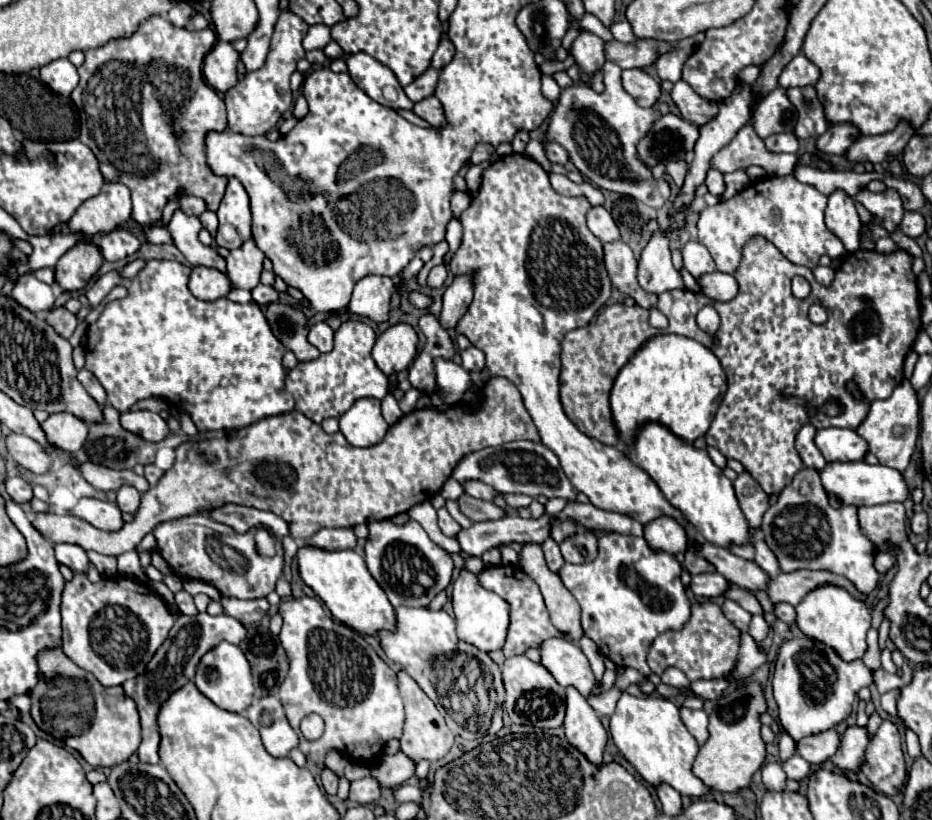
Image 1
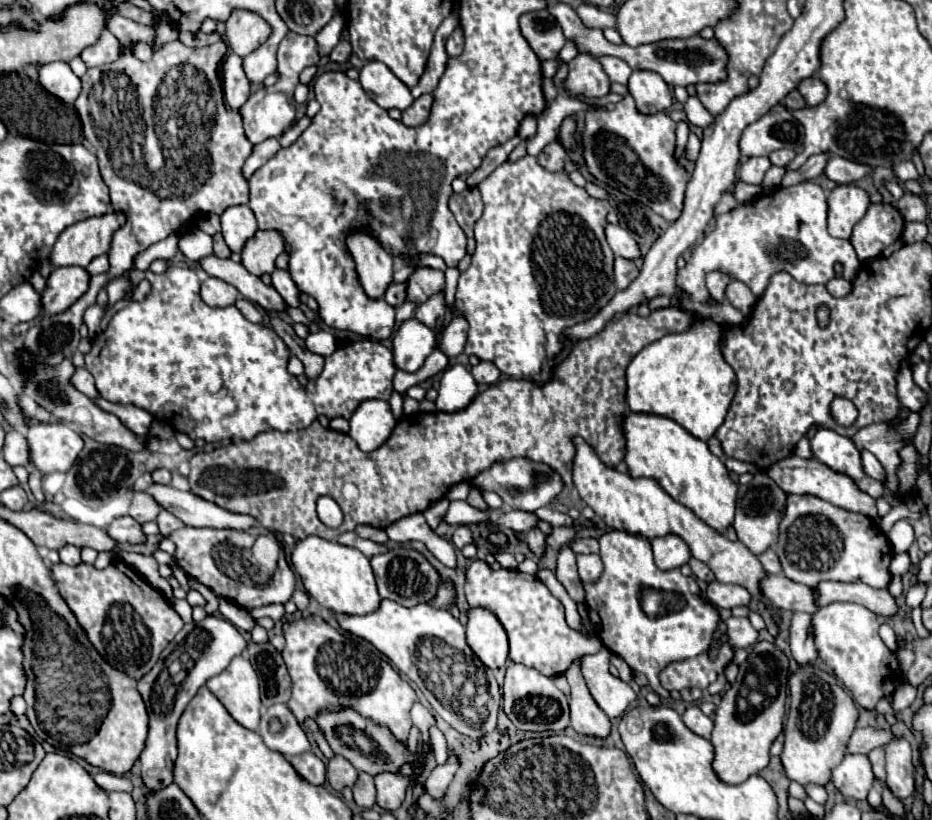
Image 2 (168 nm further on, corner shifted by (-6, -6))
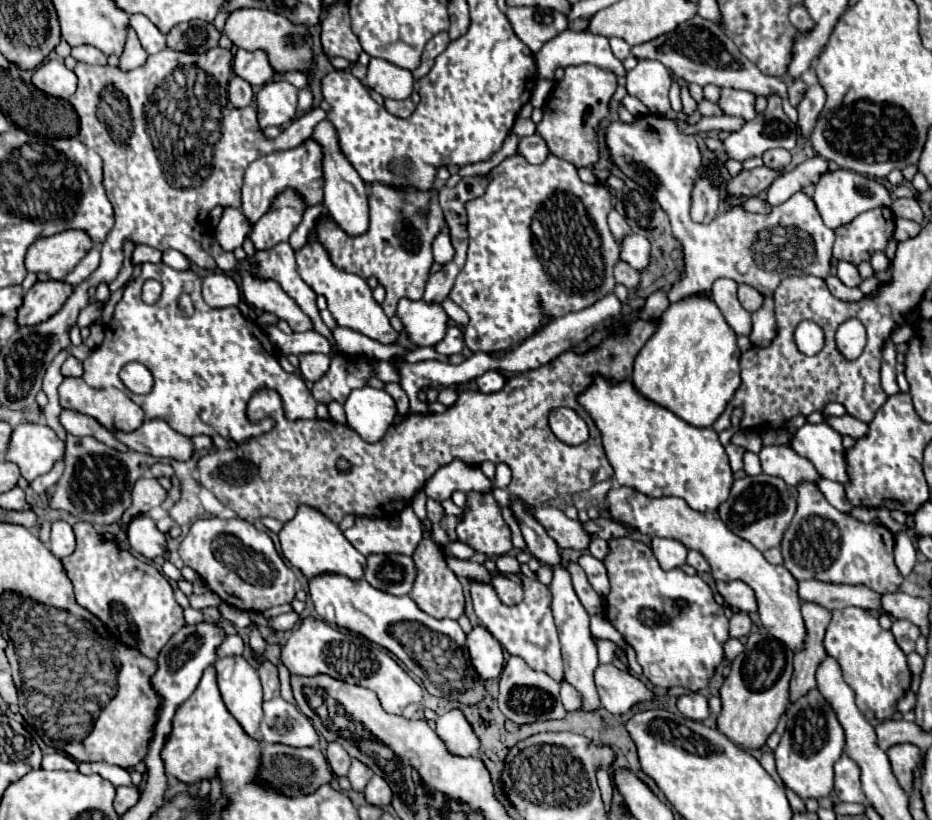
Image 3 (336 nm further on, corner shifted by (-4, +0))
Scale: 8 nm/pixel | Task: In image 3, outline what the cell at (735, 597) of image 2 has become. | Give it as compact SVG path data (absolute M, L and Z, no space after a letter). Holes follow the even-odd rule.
M719 581L717 583L717 591L723 595L723 599L745 613L753 613L757 611L757 599L755 599L755 591L743 583L743 581Z

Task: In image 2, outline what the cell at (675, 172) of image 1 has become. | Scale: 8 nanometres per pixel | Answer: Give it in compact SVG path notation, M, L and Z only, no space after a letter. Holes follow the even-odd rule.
M689 133L689 143L687 143L687 147L685 147L685 159L687 159L689 163L693 163L693 161L697 159L699 147L701 147L701 141L697 139L697 135L695 135L695 133Z

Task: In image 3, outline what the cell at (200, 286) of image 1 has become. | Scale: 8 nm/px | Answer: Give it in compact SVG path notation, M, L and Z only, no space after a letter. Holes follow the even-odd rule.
M209 273L203 281L203 299L209 307L223 309L223 307L239 305L241 291L233 277L225 273Z

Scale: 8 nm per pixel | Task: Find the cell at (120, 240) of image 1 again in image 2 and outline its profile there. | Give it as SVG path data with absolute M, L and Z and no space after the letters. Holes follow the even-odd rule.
M105 253L105 255L99 255L99 257L95 257L89 265L87 265L87 271L91 273L91 275L101 275L101 273L107 273L109 271L109 255Z

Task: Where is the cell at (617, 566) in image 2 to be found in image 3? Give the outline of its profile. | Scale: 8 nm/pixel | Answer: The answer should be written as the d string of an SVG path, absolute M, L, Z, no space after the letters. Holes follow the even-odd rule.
M623 537L623 539L617 539L617 541L609 541L609 557L605 557L603 563L605 563L605 567L607 567L609 581L611 581L611 593L609 593L609 597L607 597L605 605L603 605L605 615L607 615L607 619L625 635L625 639L633 645L633 649L635 649L635 653L637 653L637 661L639 661L639 665L643 667L643 675L645 675L655 687L659 687L659 689L669 689L669 687L683 687L683 689L687 689L687 691L701 691L701 689L705 689L705 687L709 685L709 681L711 681L715 669L721 665L721 661L723 661L723 657L725 657L723 645L725 645L725 641L729 639L729 621L727 621L727 617L725 617L725 613L723 613L723 607L715 601L711 587L709 587L699 575L689 577L689 575L685 575L681 569L663 571L663 569L659 567L659 563L657 563L653 551L651 551L645 543L635 541L635 539L629 539L629 537ZM647 609L651 609L651 613L655 613L655 615L653 615L653 617L655 617L653 621L643 621Z

